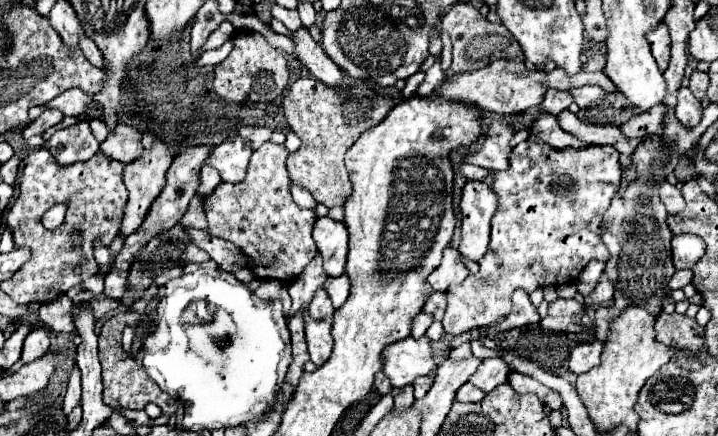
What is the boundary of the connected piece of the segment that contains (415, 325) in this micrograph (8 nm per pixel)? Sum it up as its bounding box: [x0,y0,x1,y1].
[412,312,434,338]

